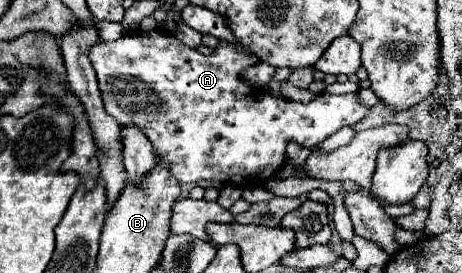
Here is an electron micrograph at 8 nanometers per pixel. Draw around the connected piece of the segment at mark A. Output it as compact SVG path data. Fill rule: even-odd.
M159 28L139 34L125 34L115 42L97 42L89 48L89 60L97 72L99 90L109 116L121 126L137 124L149 136L157 156L169 164L169 172L177 182L215 180L235 184L241 188L263 186L285 164L285 148L289 140L295 140L303 148L313 148L341 126L357 124L367 116L369 106L361 104L359 94L317 94L309 104L273 96L265 90L255 90L243 78L245 68L255 66L259 58L255 54L241 52L235 44L219 40L211 54L199 54L195 48L181 44L173 34Z

